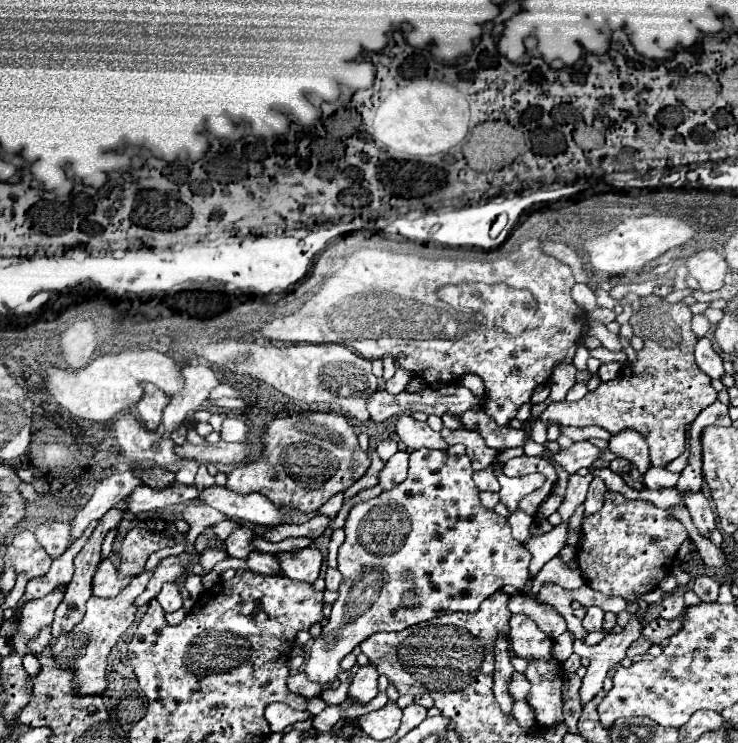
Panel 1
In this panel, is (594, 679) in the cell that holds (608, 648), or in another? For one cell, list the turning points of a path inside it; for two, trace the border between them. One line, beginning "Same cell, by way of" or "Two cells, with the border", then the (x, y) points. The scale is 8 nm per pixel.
Same cell, by way of (604, 664)

